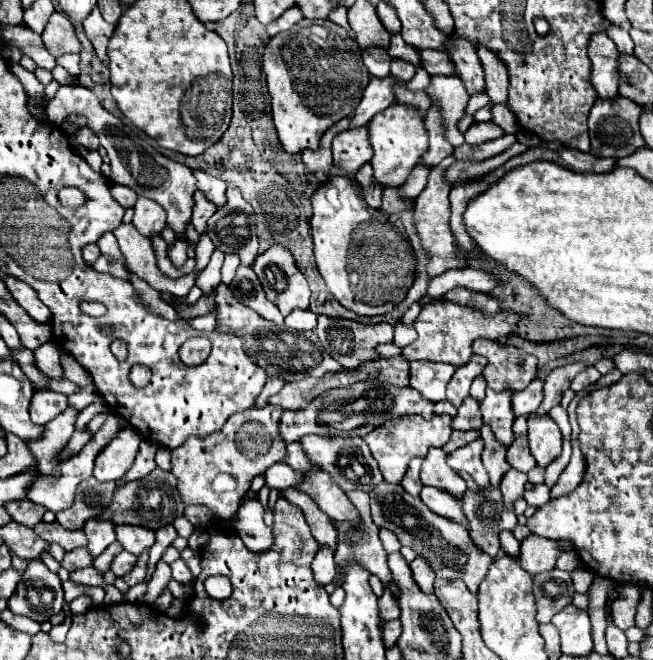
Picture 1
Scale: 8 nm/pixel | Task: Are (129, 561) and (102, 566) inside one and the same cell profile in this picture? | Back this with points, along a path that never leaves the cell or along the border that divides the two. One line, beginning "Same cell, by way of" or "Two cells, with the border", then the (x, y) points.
Two cells, with the border (110, 569), (111, 562), (115, 559), (115, 556), (117, 556), (117, 554), (120, 554), (124, 549)

